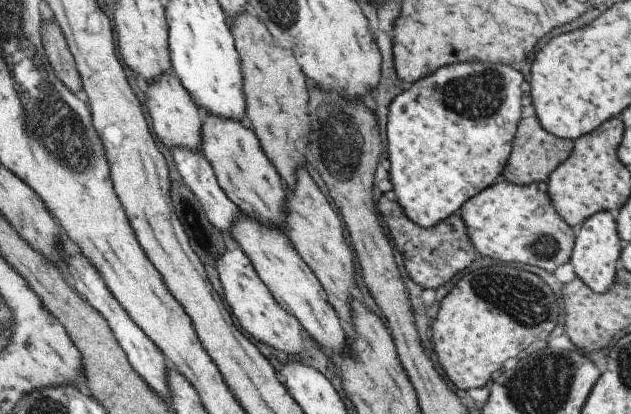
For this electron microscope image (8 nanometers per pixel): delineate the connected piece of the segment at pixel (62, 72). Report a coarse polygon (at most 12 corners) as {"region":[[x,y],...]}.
{"region":[[41,20],[47,63],[58,79],[80,90],[74,55],[55,20]]}

